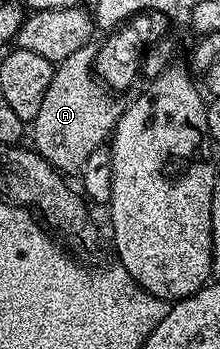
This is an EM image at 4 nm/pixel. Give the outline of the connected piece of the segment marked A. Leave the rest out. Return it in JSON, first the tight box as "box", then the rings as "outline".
{"box":[32,43,124,174],"outline":[[[95,43],[87,44],[64,60],[52,72],[51,84],[43,95],[38,114],[32,121],[32,142],[35,151],[64,174],[77,173],[84,167],[86,158],[103,144],[115,131],[124,109],[123,102],[114,98],[97,78],[93,69],[98,52]]]}

